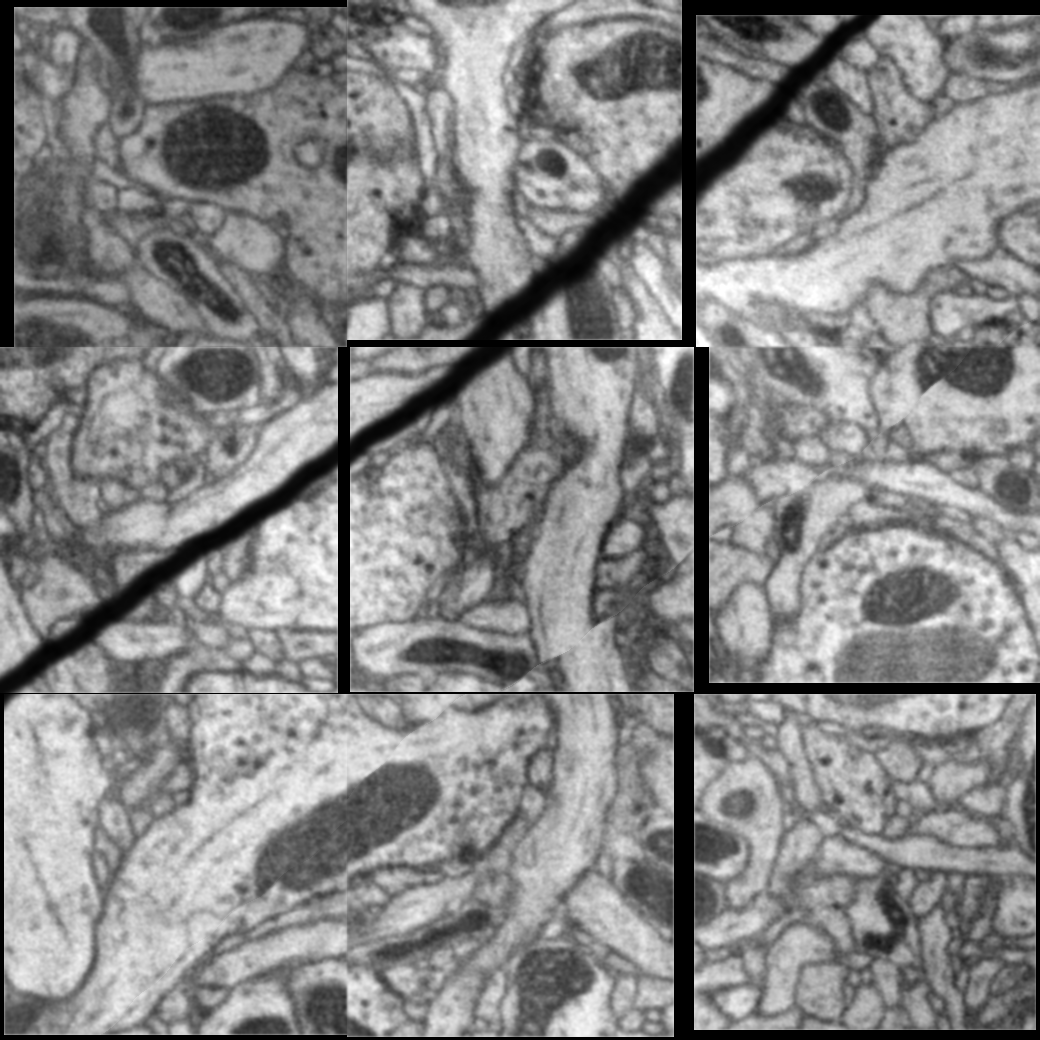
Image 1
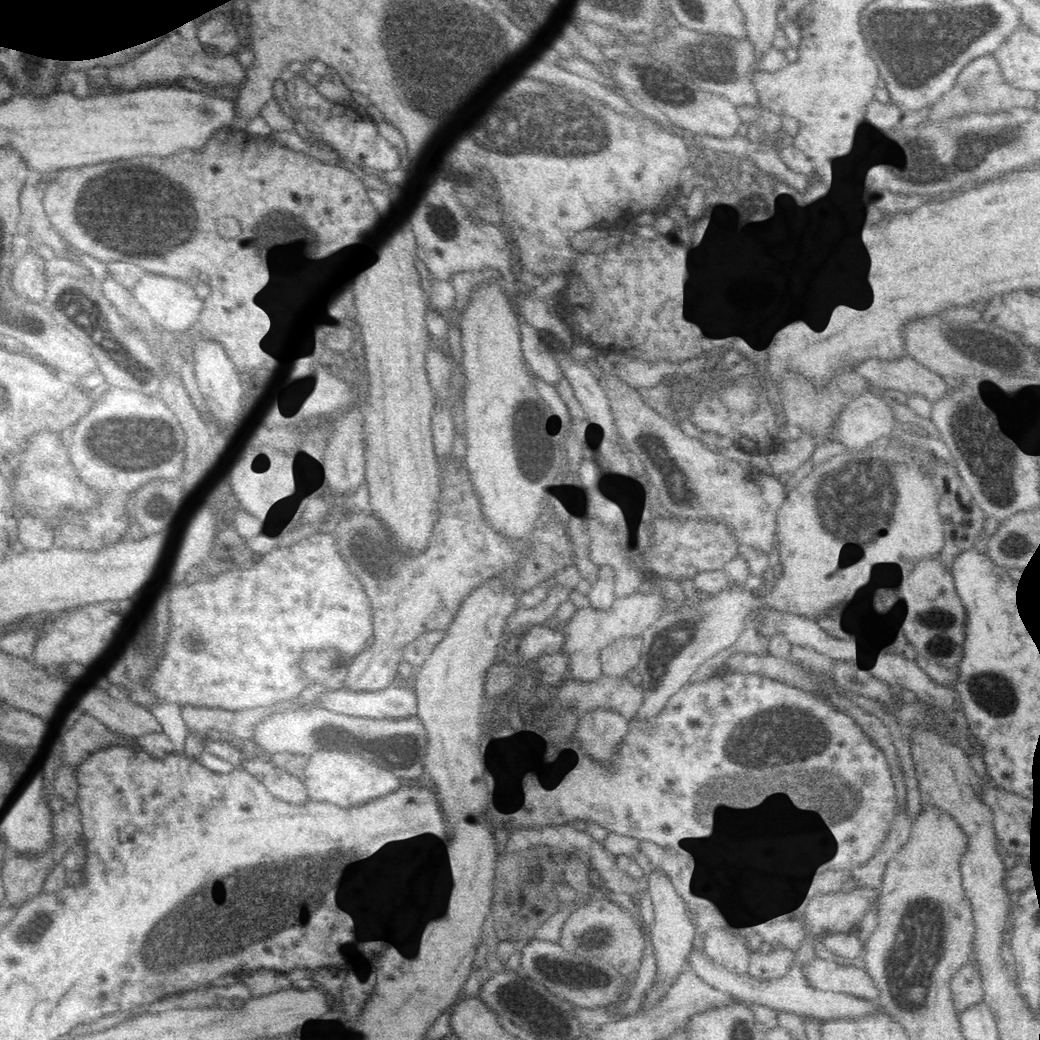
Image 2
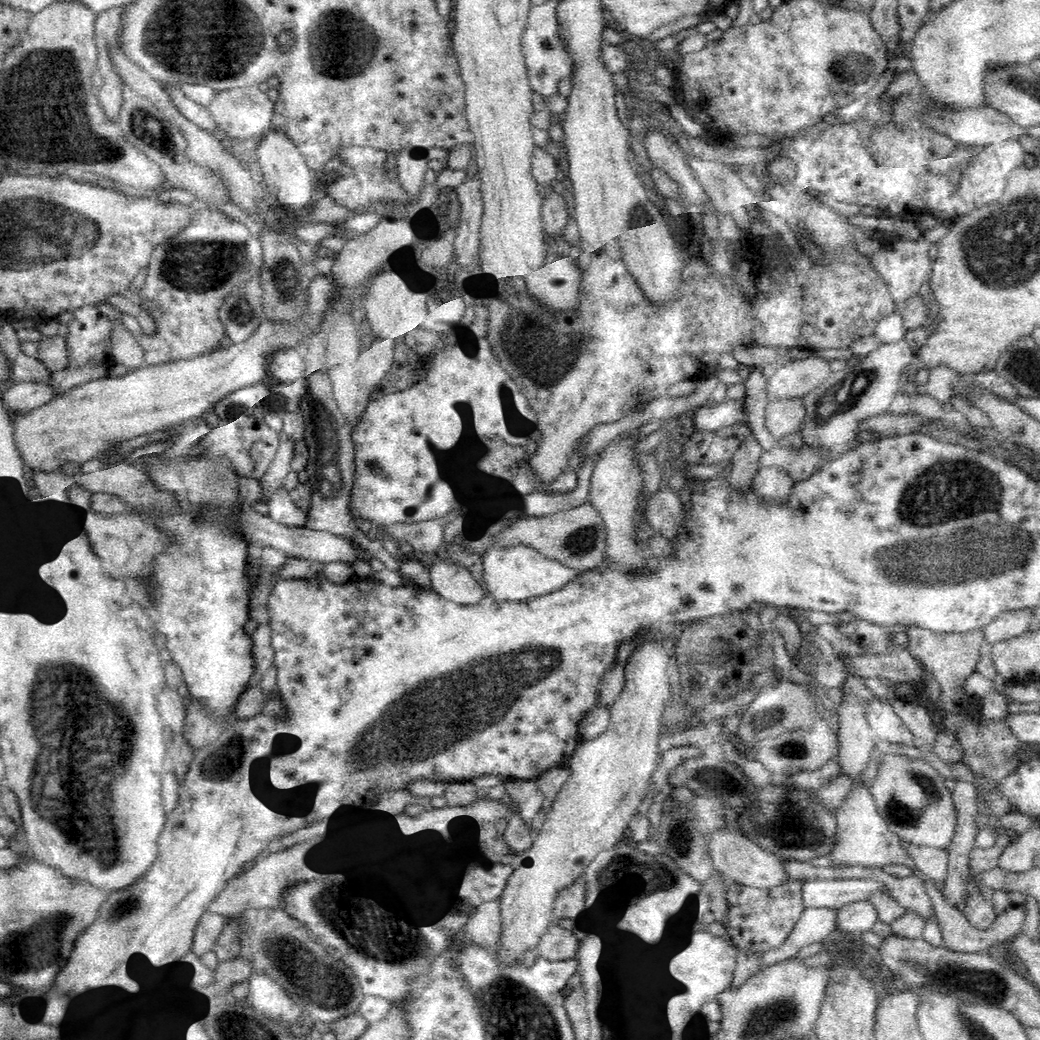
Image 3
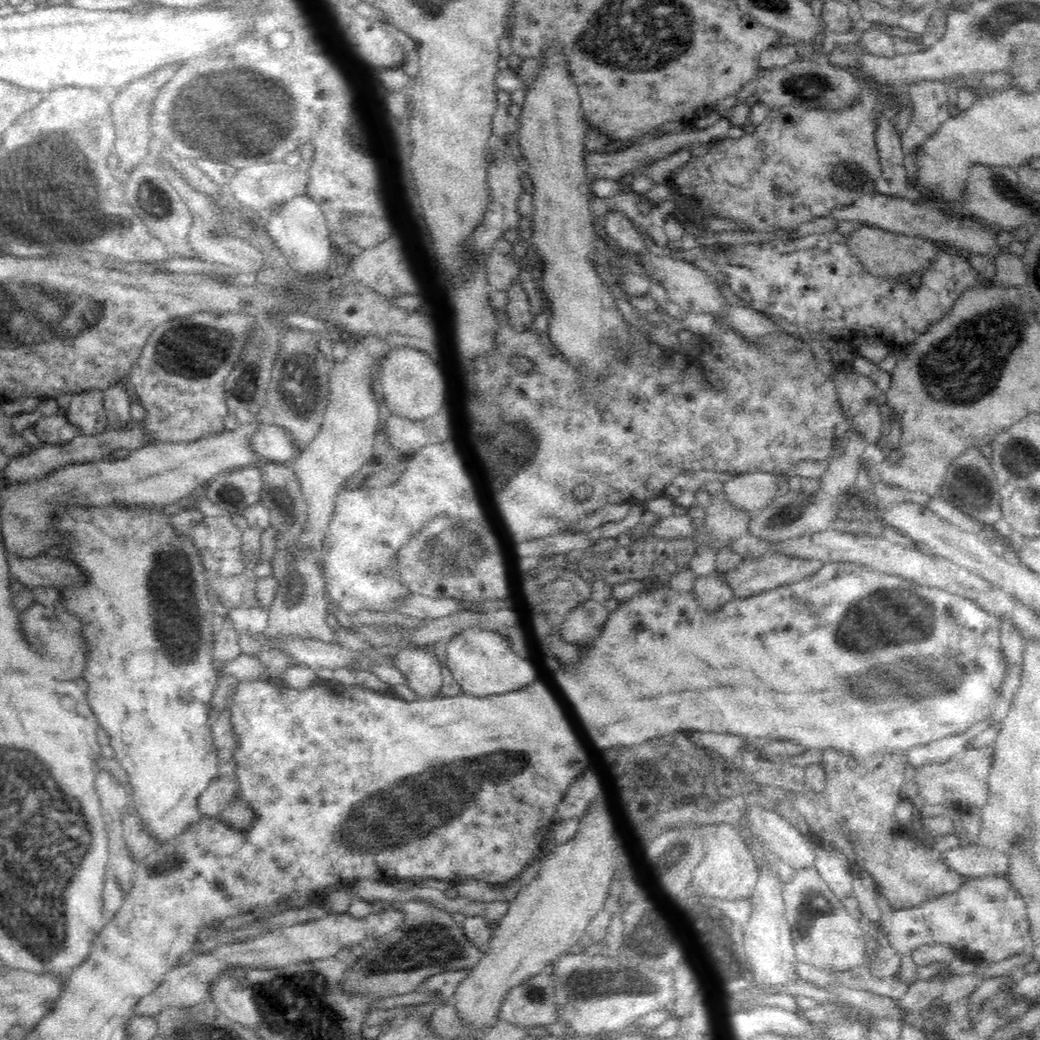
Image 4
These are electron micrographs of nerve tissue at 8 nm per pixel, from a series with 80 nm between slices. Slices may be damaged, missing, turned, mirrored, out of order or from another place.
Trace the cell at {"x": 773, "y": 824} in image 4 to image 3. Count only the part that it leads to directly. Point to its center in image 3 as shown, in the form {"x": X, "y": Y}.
{"x": 885, "y": 725}

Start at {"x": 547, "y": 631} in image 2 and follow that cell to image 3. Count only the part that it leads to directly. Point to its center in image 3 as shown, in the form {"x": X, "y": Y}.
{"x": 729, "y": 412}

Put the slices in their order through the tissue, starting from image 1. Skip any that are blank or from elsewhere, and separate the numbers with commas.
1, 2, 3, 4

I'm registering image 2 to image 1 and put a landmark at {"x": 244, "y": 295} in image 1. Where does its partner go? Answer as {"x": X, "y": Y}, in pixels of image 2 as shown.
{"x": 157, "y": 356}

